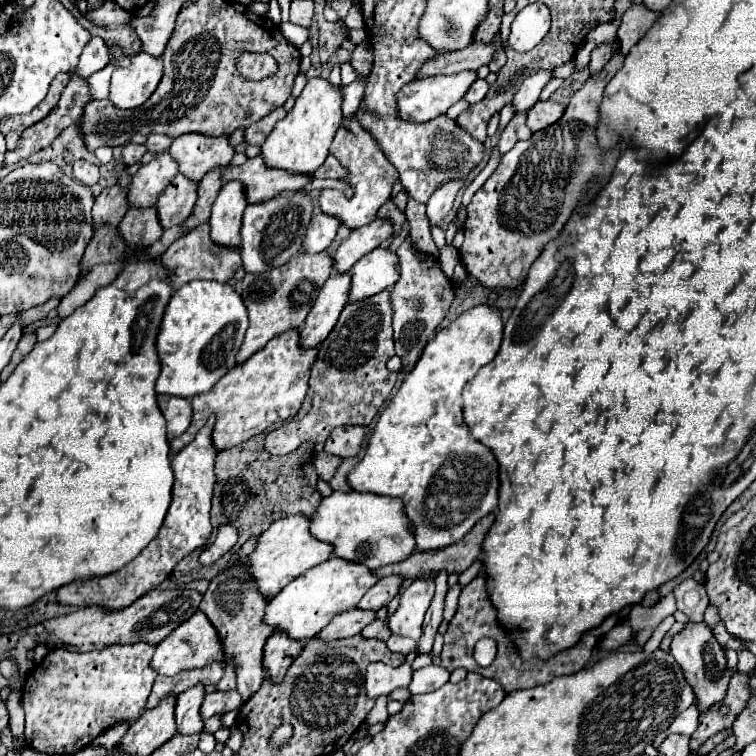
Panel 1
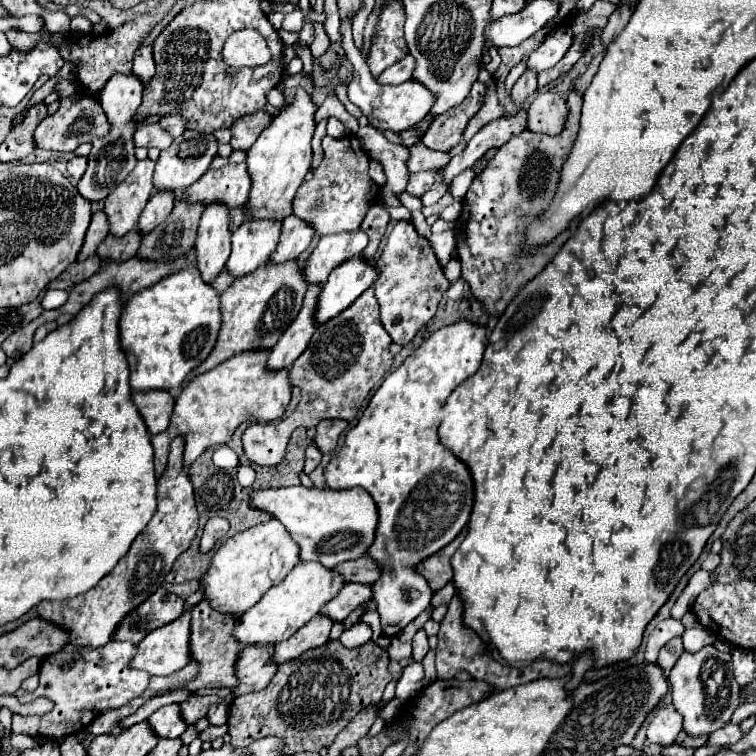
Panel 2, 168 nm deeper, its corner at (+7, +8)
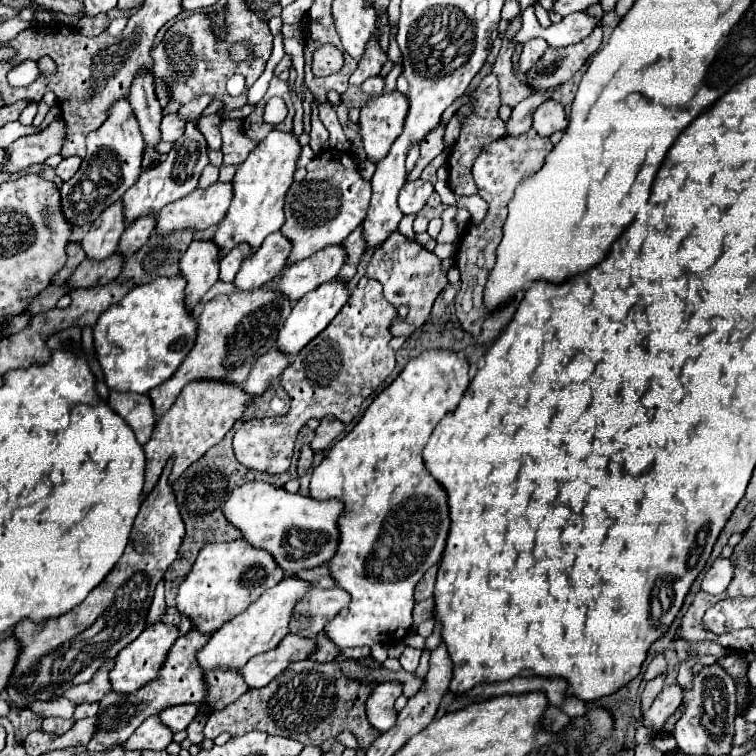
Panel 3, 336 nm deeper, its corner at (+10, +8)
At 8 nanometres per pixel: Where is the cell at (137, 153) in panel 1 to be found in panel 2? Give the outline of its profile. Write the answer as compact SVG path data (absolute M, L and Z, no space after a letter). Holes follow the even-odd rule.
M143 125L133 133L135 147L159 147L165 149L173 139L169 137L167 131L159 129L159 125Z

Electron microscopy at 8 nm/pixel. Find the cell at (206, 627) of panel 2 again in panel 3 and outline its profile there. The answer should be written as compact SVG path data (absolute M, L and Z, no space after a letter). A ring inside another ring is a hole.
M192 629L188 635L180 635L178 641L170 647L166 661L162 663L154 681L144 685L140 691L134 691L134 693L122 697L114 705L108 705L106 709L102 709L102 713L98 715L96 733L88 743L88 751L110 751L110 749L122 745L142 725L144 719L158 715L160 711L174 707L174 705L202 701L202 693L206 693L206 685L202 685L202 669L198 669L198 663L194 661L194 653L208 639L210 637L198 633L196 629Z

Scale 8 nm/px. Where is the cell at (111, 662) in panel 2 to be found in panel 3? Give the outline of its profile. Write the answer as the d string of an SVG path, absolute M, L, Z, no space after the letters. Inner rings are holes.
M108 661L108 663L94 675L94 679L92 679L90 683L76 685L74 689L68 689L68 691L64 693L64 697L68 697L68 699L74 701L74 703L92 703L92 701L100 701L106 693L112 691L110 681L108 681L110 667L112 667L112 661Z

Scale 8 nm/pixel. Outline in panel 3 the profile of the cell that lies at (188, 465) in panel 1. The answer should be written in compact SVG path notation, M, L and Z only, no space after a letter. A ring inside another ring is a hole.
M168 461L158 485L142 501L130 533L130 545L126 547L122 561L114 567L114 573L110 573L110 577L106 577L106 581L102 581L102 585L98 585L98 589L94 589L94 593L90 593L74 613L58 617L58 621L44 621L42 625L30 625L30 621L24 621L14 627L12 637L18 641L20 653L6 685L14 707L28 709L34 701L52 701L68 687L88 683L108 659L114 659L120 649L132 643L146 629L146 615L154 597L154 587L176 559L186 535L168 483L170 469L172 465ZM98 617L110 617L110 621L94 631Z

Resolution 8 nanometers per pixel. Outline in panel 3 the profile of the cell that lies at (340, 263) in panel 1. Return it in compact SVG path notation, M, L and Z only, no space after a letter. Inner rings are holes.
M340 245L320 249L318 253L314 253L314 257L308 257L298 265L286 267L276 289L290 301L298 301L306 293L318 289L322 283L332 281L342 267L342 261L344 249Z

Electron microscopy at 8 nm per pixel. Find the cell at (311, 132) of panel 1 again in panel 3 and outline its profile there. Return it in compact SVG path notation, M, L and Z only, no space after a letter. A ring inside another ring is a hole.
M274 129L262 143L256 145L250 157L238 167L232 179L234 195L232 195L228 213L218 223L218 229L212 239L220 249L218 259L224 259L226 253L230 253L240 243L248 243L252 247L252 253L256 253L262 241L284 225L282 205L284 205L286 191L294 181L292 175L296 171L298 155L300 155L298 139L292 133L282 133Z

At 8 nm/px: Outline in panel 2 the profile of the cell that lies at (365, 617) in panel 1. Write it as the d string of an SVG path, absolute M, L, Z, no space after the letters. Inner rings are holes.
M327 615L313 617L295 635L291 635L289 639L275 645L275 657L273 659L277 663L281 663L281 661L287 661L287 659L299 657L301 653L305 653L311 647L325 645L327 639L329 639L331 627L333 627L333 619L329 619Z

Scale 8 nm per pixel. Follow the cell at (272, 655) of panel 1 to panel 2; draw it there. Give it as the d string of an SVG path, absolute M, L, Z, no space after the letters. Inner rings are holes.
M247 645L237 661L239 685L233 693L245 695L251 691L261 691L269 685L275 673L277 665L273 661L273 645Z

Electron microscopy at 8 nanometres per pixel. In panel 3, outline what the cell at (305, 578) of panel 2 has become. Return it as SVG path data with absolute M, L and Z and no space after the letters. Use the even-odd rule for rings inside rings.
M288 577L280 581L274 589L266 591L262 597L258 597L254 603L248 605L242 613L238 613L234 619L226 621L214 635L210 635L208 643L196 651L196 661L202 667L202 671L214 671L214 669L242 669L254 655L274 649L286 635L288 635L288 623L290 613L302 597L310 589L308 585L302 585L296 577Z

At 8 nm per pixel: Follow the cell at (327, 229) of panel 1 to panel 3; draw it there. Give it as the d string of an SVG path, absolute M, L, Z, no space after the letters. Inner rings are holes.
M280 231L272 233L264 241L262 249L258 249L256 255L248 257L242 263L236 279L232 281L234 287L242 291L264 287L282 273L288 255L290 255L290 241L286 241L286 237L282 237Z

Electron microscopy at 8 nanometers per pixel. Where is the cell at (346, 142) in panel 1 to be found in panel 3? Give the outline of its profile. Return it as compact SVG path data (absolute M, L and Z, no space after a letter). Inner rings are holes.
M324 151L306 165L306 171L304 181L290 187L284 203L286 223L280 231L292 243L288 265L308 259L328 245L342 243L364 221L372 193L370 183L360 177L358 165L350 155Z

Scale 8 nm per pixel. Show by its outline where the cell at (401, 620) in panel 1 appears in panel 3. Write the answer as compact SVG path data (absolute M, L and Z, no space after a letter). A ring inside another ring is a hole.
M424 351L408 361L404 371L366 409L356 427L328 451L318 467L314 467L310 497L318 501L338 499L344 505L338 519L338 549L326 565L330 567L330 577L334 577L336 585L350 595L350 603L324 627L326 637L340 649L376 643L392 645L396 639L404 639L412 627L414 587L420 577L440 561L450 529L446 493L434 479L430 479L420 451L438 421L458 407L468 383L466 359L460 359L454 351ZM382 577L402 579L382 581Z

